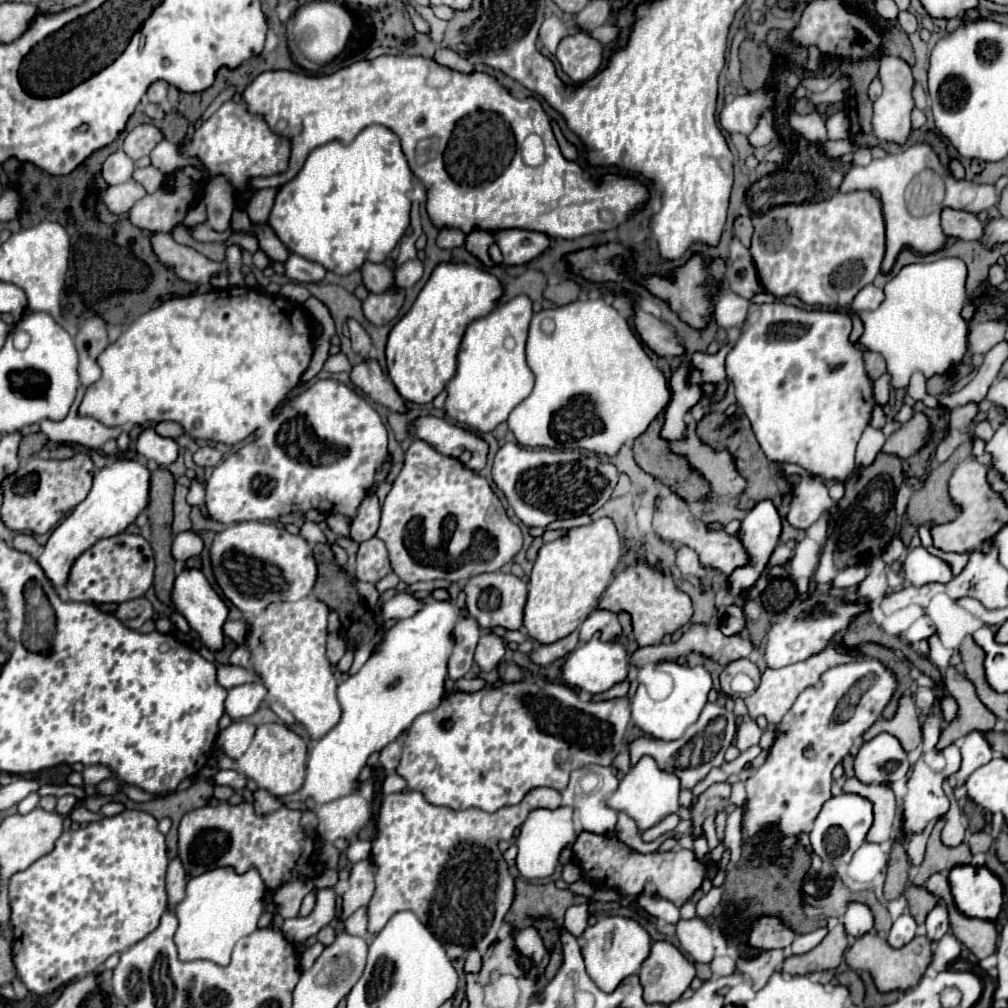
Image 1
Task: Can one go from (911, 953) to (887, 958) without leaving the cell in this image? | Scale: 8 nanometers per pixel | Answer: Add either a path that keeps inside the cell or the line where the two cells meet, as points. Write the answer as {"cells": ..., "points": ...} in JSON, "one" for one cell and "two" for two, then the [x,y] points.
{"cells":"one","points":[[899,958]]}

